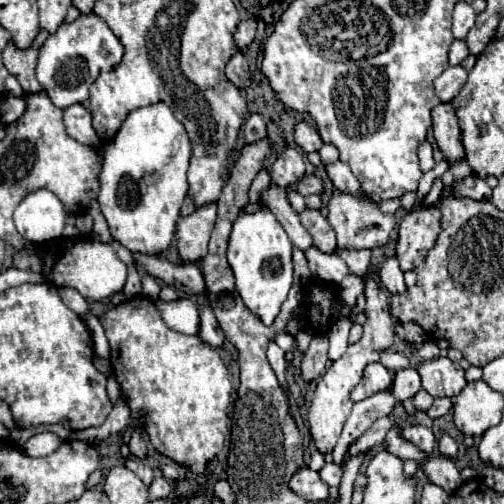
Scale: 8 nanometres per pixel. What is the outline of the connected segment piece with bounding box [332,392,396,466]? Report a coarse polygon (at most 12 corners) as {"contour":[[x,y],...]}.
{"contour":[[378,392],[356,402],[332,452],[344,466],[348,448],[380,416],[390,414],[396,398]]}

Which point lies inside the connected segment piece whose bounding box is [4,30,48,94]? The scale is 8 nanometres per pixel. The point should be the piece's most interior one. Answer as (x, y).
(21, 63)

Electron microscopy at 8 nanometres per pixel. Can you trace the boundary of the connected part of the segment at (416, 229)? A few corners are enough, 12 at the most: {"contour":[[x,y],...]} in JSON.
{"contour":[[440,210],[408,212],[398,228],[400,268],[420,266],[440,234]]}

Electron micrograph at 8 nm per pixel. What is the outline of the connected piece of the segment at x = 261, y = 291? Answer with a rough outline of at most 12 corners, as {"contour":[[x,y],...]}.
{"contour":[[268,208],[240,214],[228,264],[264,326],[292,288],[292,242]]}

